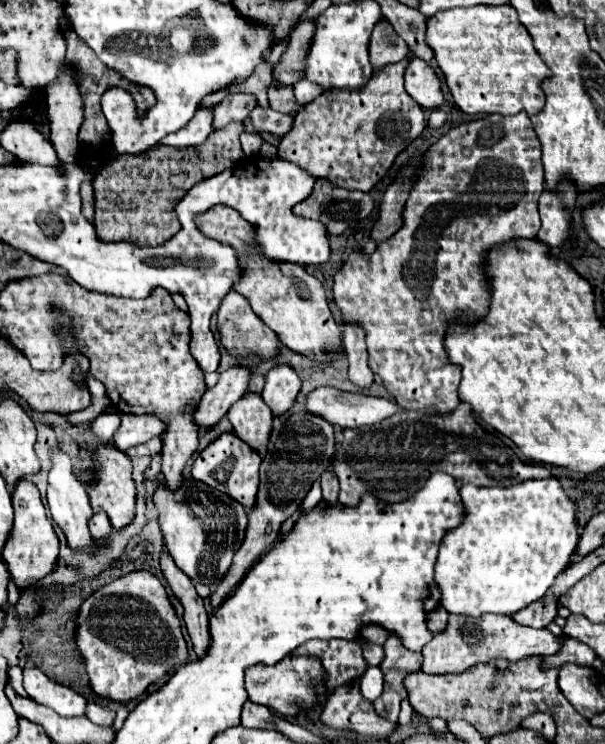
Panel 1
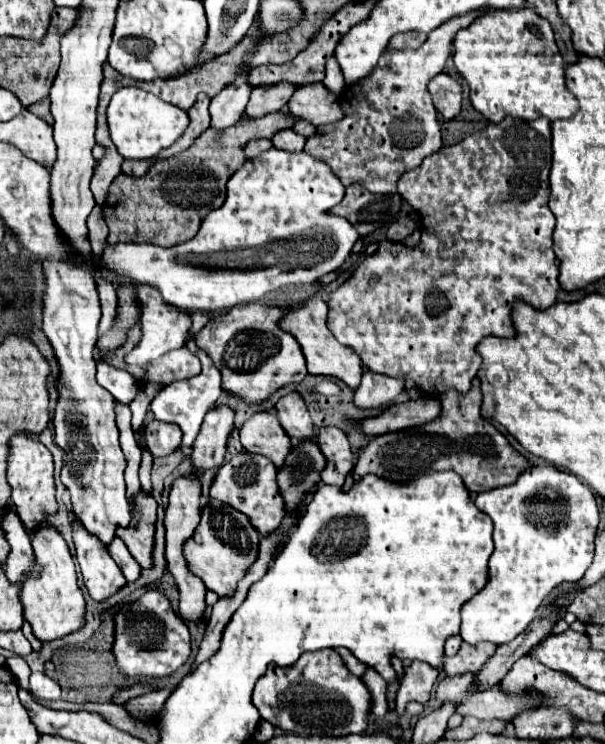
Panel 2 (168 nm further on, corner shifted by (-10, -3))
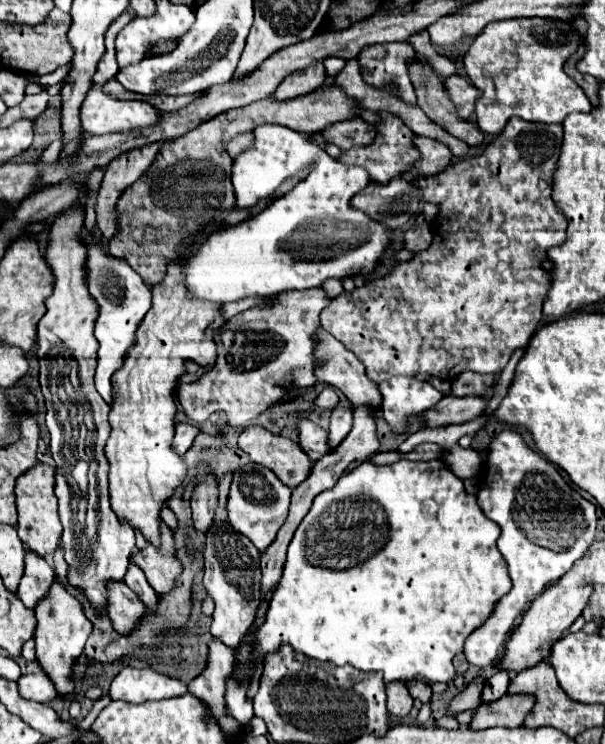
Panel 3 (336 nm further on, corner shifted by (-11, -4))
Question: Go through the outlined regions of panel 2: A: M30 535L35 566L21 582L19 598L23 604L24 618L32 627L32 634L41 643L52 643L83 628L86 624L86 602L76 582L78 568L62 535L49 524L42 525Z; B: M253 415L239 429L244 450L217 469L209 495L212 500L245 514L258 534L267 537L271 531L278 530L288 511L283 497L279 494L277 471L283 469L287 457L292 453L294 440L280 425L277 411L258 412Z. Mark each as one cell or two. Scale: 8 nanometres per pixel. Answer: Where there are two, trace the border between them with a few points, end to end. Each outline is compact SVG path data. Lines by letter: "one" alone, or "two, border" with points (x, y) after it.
A: one
B: two, border (243, 451), (264, 455), (278, 469)

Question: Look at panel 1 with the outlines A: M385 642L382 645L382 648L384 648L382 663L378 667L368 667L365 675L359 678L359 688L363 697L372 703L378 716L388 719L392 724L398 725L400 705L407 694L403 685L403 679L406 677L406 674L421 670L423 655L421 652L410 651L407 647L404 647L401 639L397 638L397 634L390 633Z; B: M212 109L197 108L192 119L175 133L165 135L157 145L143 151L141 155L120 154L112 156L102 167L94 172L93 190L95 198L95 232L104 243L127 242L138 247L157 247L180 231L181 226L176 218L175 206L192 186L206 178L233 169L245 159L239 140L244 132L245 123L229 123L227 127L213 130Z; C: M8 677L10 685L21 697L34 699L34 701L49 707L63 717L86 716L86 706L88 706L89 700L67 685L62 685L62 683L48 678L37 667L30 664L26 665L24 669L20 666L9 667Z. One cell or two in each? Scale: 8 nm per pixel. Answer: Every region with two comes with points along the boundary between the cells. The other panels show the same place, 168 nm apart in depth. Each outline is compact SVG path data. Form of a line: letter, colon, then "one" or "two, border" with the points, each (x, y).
A: two, border (378, 667), (382, 674), (382, 689), (370, 701)
B: two, border (212, 129), (211, 133), (200, 144), (194, 146), (179, 147), (158, 144)
C: two, border (23, 669), (22, 686), (29, 697)

